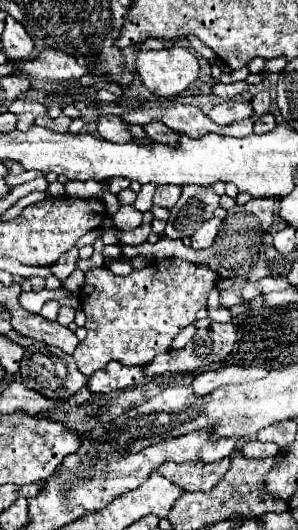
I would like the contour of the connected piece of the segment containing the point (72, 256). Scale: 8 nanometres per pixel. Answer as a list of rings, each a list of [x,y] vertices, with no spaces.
[[[73,246],[69,252],[65,252],[65,254],[51,266],[51,268],[53,268],[53,274],[55,274],[59,280],[65,280],[65,278],[75,270],[77,252],[79,252],[79,248]]]

